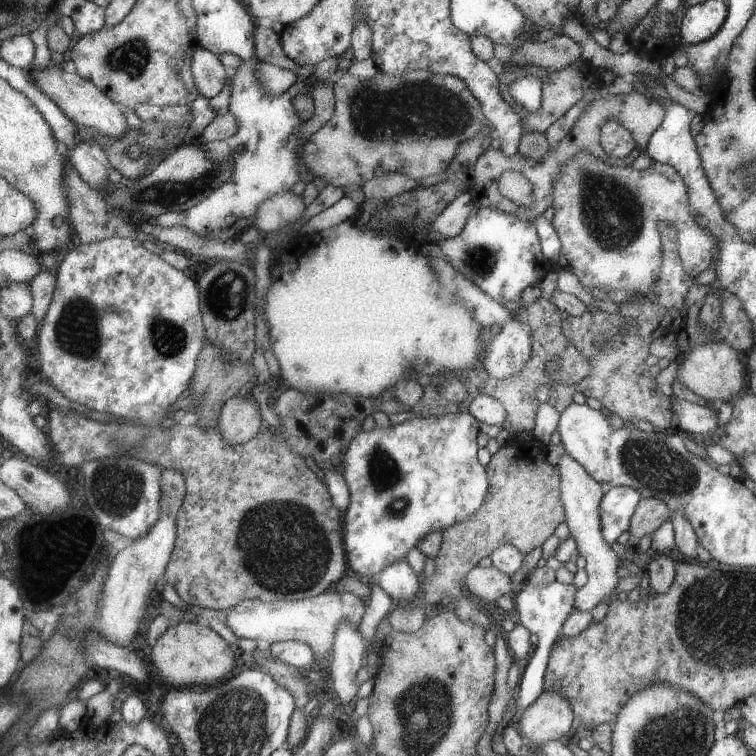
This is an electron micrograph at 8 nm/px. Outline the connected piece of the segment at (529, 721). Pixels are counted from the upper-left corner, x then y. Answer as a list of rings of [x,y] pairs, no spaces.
[[[541,691],[516,718],[518,734],[530,745],[543,746],[548,741],[564,740],[573,726],[573,710],[559,693]]]

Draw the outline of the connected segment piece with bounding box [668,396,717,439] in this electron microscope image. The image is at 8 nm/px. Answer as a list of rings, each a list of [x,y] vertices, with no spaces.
[[[675,396],[668,398],[670,410],[678,416],[678,426],[681,431],[696,434],[707,439],[707,432],[717,424],[717,414],[705,404],[692,403]]]

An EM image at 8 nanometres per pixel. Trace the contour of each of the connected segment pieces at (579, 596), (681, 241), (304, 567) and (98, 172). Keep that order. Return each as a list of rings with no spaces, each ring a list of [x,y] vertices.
[[[563,453],[556,462],[558,473],[561,478],[560,498],[562,507],[565,509],[565,524],[570,535],[575,539],[578,547],[578,554],[585,559],[584,570],[587,574],[587,582],[575,591],[574,603],[575,608],[580,611],[589,611],[595,608],[601,600],[607,598],[615,584],[617,584],[617,576],[615,570],[621,566],[624,559],[610,548],[601,536],[600,520],[598,510],[601,497],[607,486],[600,486],[593,478],[591,478],[583,467],[575,462],[567,453]]]
[[[577,153],[570,163],[562,166],[552,188],[553,216],[550,221],[560,240],[557,266],[572,272],[586,290],[599,288],[601,292],[625,290],[629,293],[650,292],[661,270],[662,252],[657,220],[673,224],[676,230],[677,252],[683,270],[692,278],[713,264],[718,258],[721,241],[715,233],[698,224],[698,214],[690,208],[687,188],[678,172],[667,163],[652,163],[643,170],[630,166],[618,167],[601,162],[589,153]]]
[[[57,408],[48,412],[45,430],[50,436],[53,462],[63,468],[115,455],[161,468],[171,467],[182,474],[186,493],[177,510],[177,536],[161,583],[172,586],[183,604],[225,610],[245,599],[264,603],[296,601],[323,592],[335,584],[341,578],[343,568],[347,568],[343,542],[344,512],[331,500],[330,490],[323,486],[320,473],[309,462],[293,454],[286,441],[275,437],[264,424],[247,442],[227,445],[216,426],[201,431],[193,425],[179,423],[170,427],[115,422],[97,424],[81,413]]]
[[[99,143],[79,144],[67,154],[67,162],[78,172],[78,175],[92,188],[103,190],[111,186],[107,180],[107,169],[110,167],[105,151]]]

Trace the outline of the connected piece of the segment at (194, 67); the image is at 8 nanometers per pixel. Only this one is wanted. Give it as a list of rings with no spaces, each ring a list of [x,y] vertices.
[[[195,46],[190,71],[198,94],[208,100],[224,87],[230,74],[230,71],[221,64],[218,55],[199,46]]]

